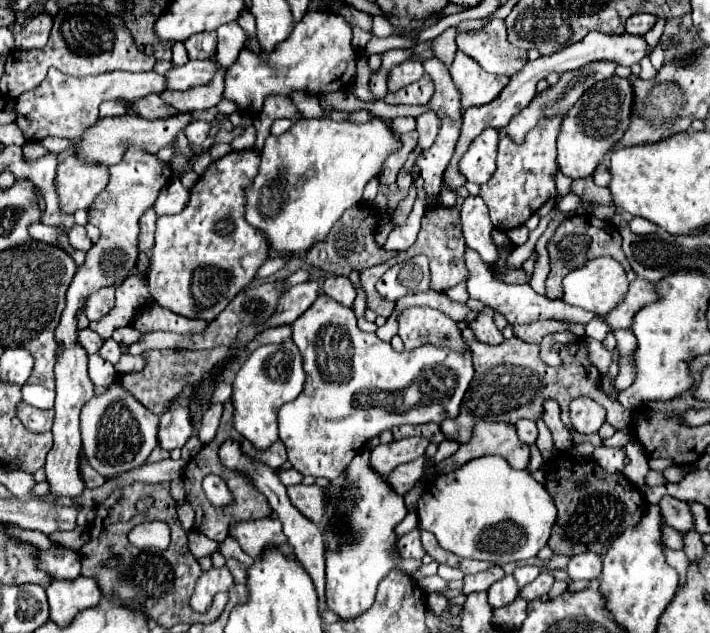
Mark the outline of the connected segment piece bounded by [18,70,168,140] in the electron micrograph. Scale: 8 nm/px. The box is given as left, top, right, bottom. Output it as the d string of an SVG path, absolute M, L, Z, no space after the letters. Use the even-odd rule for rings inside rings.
M50 70L46 80L38 88L20 96L18 124L26 140L42 140L46 136L80 138L80 134L88 130L88 126L94 126L98 122L98 106L104 100L124 98L132 102L148 94L160 94L166 88L166 78L156 72L112 72L88 78L72 78L62 74L60 70Z

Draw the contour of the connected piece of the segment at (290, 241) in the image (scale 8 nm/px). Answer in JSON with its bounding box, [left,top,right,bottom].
[246,116,400,254]

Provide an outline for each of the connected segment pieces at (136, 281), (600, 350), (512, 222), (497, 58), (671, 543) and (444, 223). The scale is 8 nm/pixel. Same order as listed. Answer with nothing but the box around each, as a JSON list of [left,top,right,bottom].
[[90,276,150,340],[586,338,612,374],[480,116,562,230],[456,18,528,76],[664,526,684,550],[398,206,470,290]]

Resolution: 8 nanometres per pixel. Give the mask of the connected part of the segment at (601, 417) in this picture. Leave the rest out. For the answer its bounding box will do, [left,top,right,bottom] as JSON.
[570,398,606,434]

